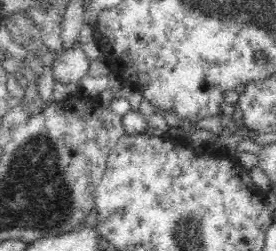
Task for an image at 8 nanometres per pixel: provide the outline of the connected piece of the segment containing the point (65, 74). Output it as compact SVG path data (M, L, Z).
M81 40L71 48L54 57L52 73L63 84L77 84L90 69L90 60L82 49Z

